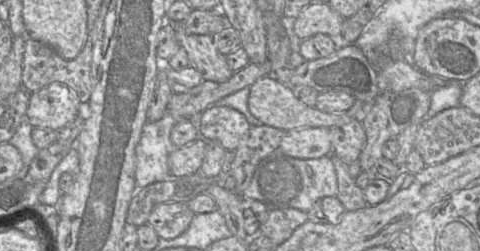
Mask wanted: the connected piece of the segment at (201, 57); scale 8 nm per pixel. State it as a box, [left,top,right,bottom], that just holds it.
[170,21,234,83]

